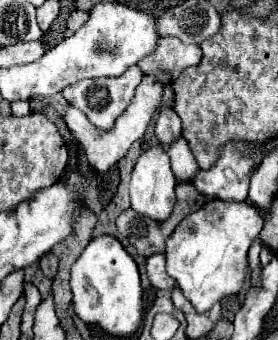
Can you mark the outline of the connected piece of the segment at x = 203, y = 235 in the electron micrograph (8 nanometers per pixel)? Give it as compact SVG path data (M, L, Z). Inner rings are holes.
M208 200L200 210L188 214L166 244L166 270L182 288L184 296L198 312L208 312L224 296L238 294L244 288L248 272L248 248L262 230L258 210L248 202Z

